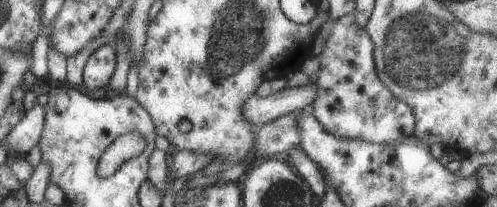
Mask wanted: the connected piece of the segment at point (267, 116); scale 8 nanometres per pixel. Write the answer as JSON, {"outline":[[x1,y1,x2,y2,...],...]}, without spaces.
{"outline":[[314,82,302,86,286,86,266,98,250,95,242,106,243,117,259,128,285,114,300,112,308,105,312,106,317,90,317,84]]}

